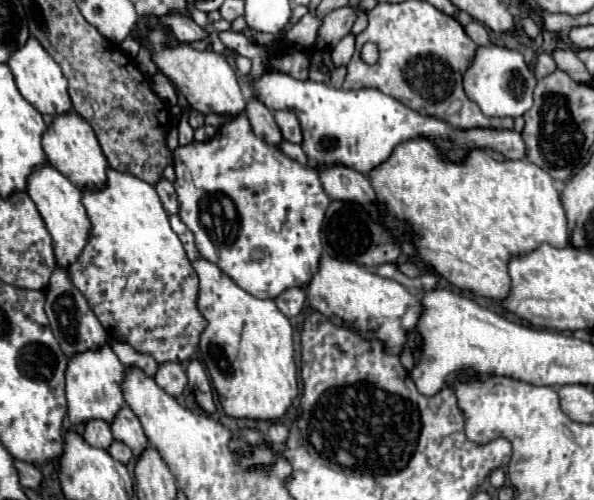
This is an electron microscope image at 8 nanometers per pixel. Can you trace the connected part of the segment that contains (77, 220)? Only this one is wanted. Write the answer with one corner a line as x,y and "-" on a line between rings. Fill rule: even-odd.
45,164
45,166
35,168
35,172
31,174
27,194
31,196
31,200
35,200
35,206
39,208
39,214
43,216
43,222
53,238
57,266
73,264
79,258
79,254
83,252
83,248
89,240
89,232
91,232
91,220
81,202
81,196
83,196
81,190
77,186
73,186
57,168

